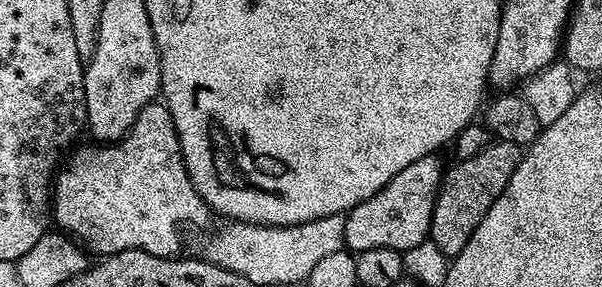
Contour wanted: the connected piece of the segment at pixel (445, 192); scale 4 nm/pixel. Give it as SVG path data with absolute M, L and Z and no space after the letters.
M491 141L490 145L485 146L476 156L472 156L463 162L455 161L454 167L447 169L442 176L442 183L438 186L438 195L432 208L432 224L430 225L429 241L440 248L447 256L459 254L468 244L472 232L488 216L488 208L496 204L500 192L512 180L512 172L520 164L524 150L514 142Z

